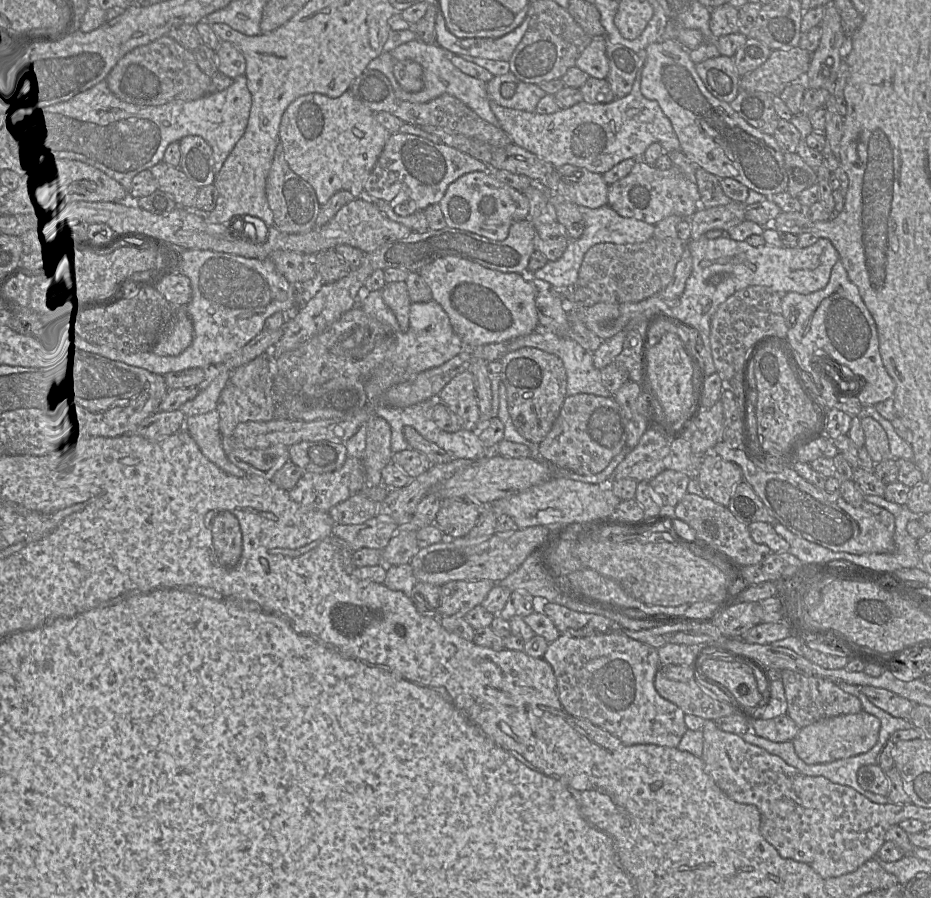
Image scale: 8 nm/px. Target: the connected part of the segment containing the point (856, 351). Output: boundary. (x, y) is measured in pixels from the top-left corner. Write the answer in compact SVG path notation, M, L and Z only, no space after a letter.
M840 260L834 264L830 280L823 289L809 294L797 292L781 294L782 314L788 328L785 340L799 366L813 377L820 390L822 390L822 383L820 376L816 373L818 357L815 357L815 350L823 350L831 366L836 369L839 378L856 380L854 395L858 397L862 407L875 406L875 404L893 397L896 384L882 361L875 320L865 305L858 287L849 279Z

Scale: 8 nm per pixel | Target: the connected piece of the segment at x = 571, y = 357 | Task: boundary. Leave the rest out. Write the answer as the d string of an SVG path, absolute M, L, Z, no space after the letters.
M536 330L533 333L518 337L508 342L508 351L515 351L522 347L533 347L558 356L567 374L567 396L580 393L593 394L597 396L613 396L601 382L601 370L597 369L593 363L593 353L583 348L573 338L561 337L550 331Z

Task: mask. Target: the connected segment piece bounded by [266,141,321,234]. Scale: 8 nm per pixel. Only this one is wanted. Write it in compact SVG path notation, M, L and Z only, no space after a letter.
M281 141L277 144L267 176L266 196L273 213L274 225L280 231L299 234L309 232L316 227L316 218L321 205L312 186L290 169L284 157Z

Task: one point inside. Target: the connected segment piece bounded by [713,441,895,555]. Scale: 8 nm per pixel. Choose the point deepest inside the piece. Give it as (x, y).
(824, 518)

